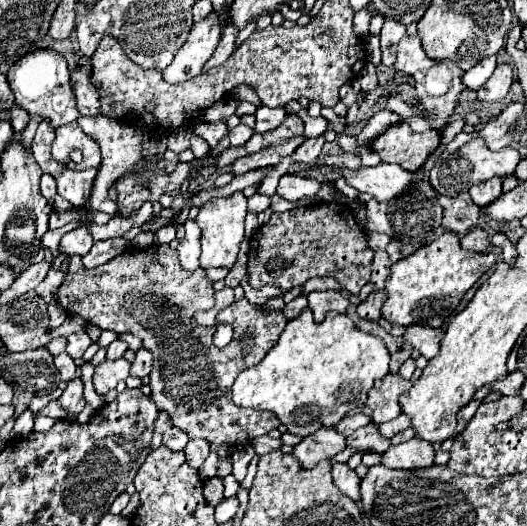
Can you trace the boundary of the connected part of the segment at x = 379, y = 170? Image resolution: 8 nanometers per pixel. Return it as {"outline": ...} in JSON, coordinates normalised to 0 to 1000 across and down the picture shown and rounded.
{"outline":[[[818,297],[795,323],[772,327],[753,312],[715,312],[708,319],[685,316],[681,323],[651,319],[647,335],[655,335],[658,350],[677,357],[681,365],[704,369],[715,384],[742,384],[753,376],[753,369],[776,365],[784,354],[791,354],[791,331],[814,335],[814,323],[822,319],[829,297]]]}

